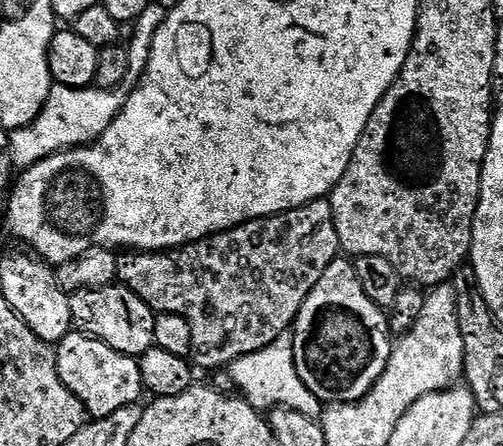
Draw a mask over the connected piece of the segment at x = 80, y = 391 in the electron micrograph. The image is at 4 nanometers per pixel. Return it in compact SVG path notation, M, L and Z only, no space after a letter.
M79 332L67 334L62 341L55 343L54 349L62 384L82 400L84 409L93 419L105 418L110 412L118 412L118 408L134 406L141 401L140 394L145 393L145 388L137 359L114 352L110 344L102 344L102 340Z

